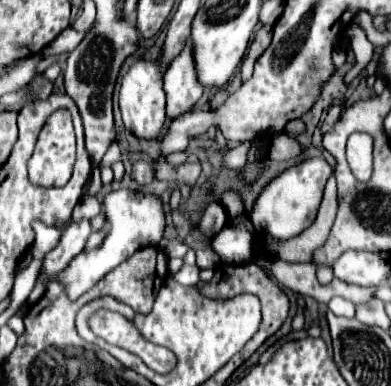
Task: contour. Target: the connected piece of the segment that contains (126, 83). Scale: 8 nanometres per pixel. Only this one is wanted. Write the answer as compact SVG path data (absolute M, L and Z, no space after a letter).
M160 56L155 60L136 60L130 70L124 74L120 84L120 110L122 120L128 130L138 138L156 138L160 136L166 122L166 94L162 88L162 72L160 72Z

